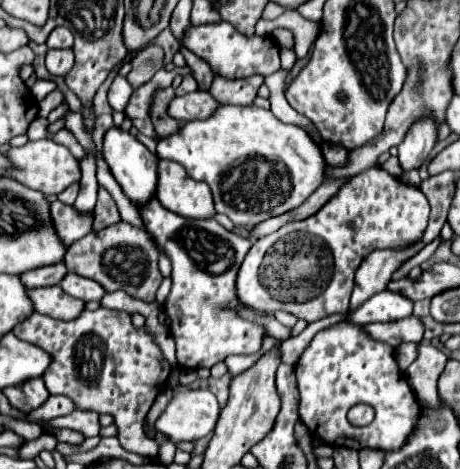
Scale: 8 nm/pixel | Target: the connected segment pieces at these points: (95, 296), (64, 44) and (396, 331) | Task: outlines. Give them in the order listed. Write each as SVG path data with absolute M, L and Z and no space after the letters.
M69 272L63 280L61 280L61 288L73 296L73 298L79 298L83 302L91 302L91 300L101 300L105 290L101 288L101 284L97 284L95 280L89 280L89 278L83 278L83 276L77 276L73 272Z
M55 28L47 40L49 50L63 50L71 46L73 46L73 34L69 32L69 28Z
M409 316L409 318L403 318L403 320L395 320L395 322L385 322L385 324L365 324L365 330L375 340L387 342L393 348L397 348L401 342L419 344L423 340L425 326L423 326L421 318Z

